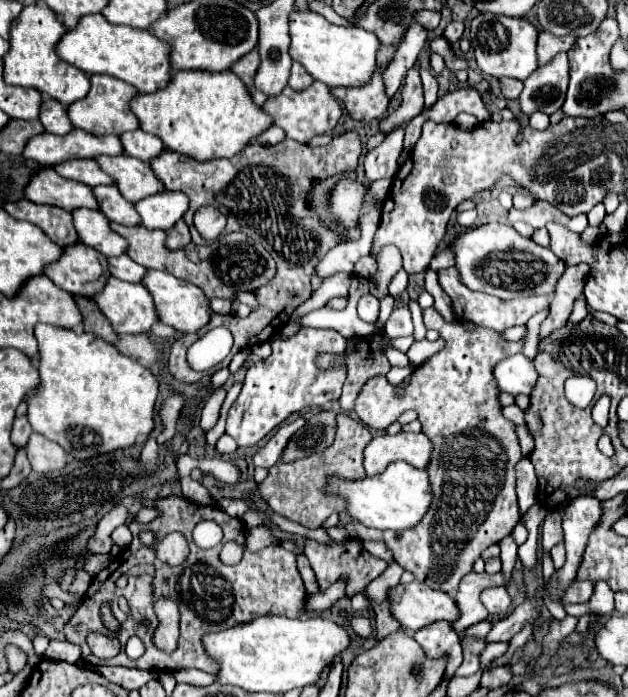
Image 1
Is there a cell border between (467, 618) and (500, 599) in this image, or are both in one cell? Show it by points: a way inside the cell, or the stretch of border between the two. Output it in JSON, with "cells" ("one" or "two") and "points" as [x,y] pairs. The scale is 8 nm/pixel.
{"cells":"two","points":[[490,617],[488,610],[482,604],[481,595],[488,588],[507,587]]}

